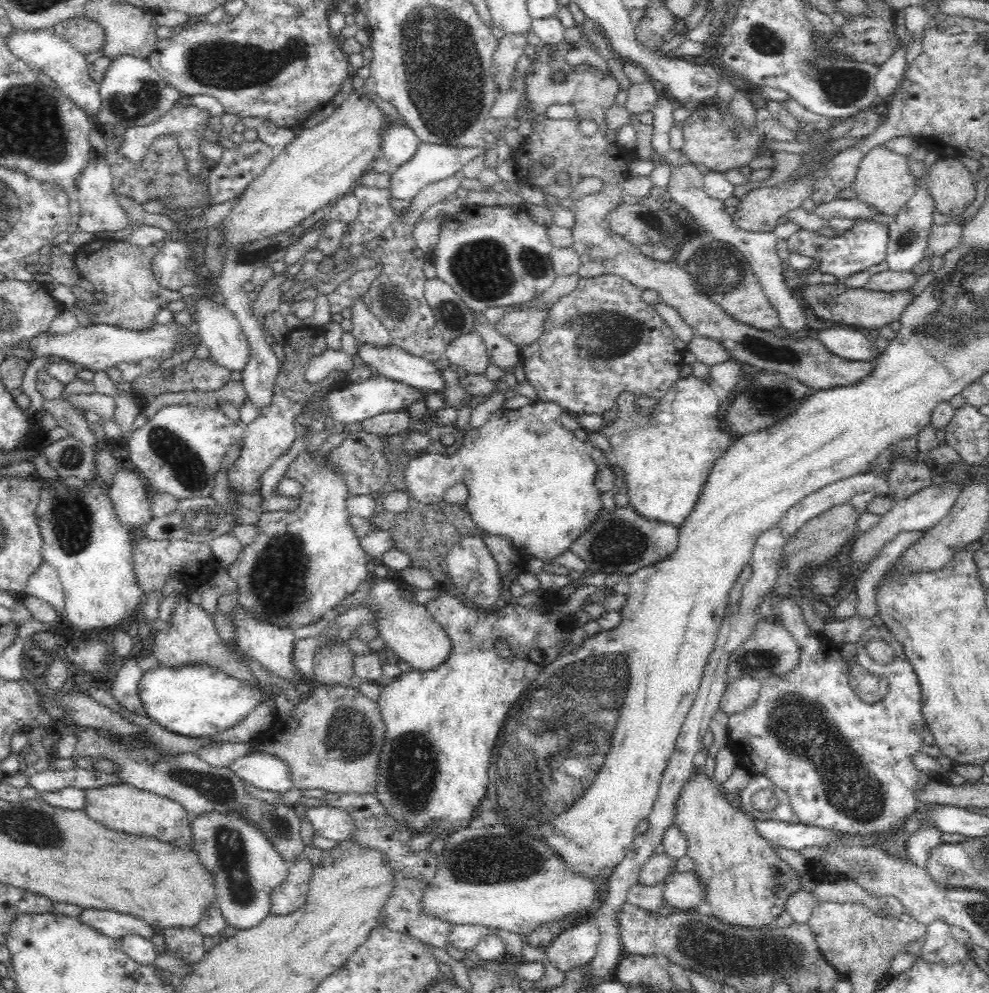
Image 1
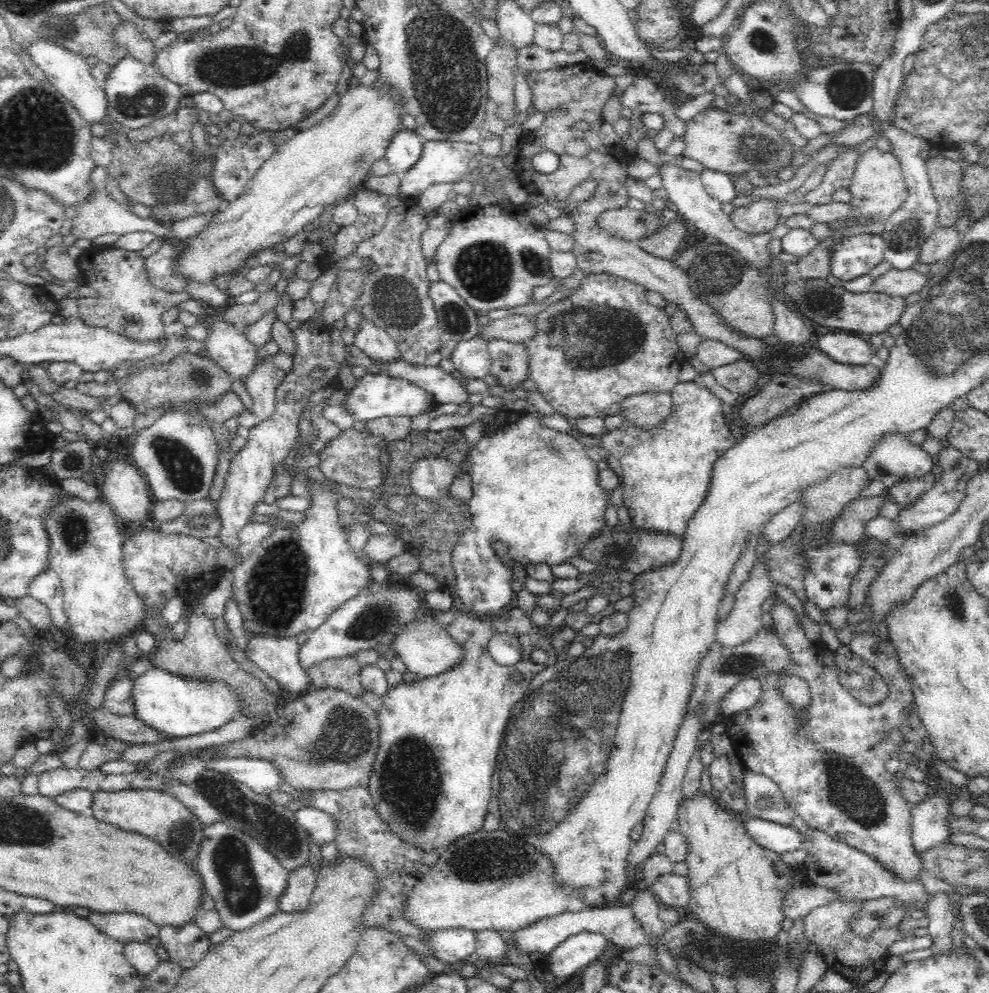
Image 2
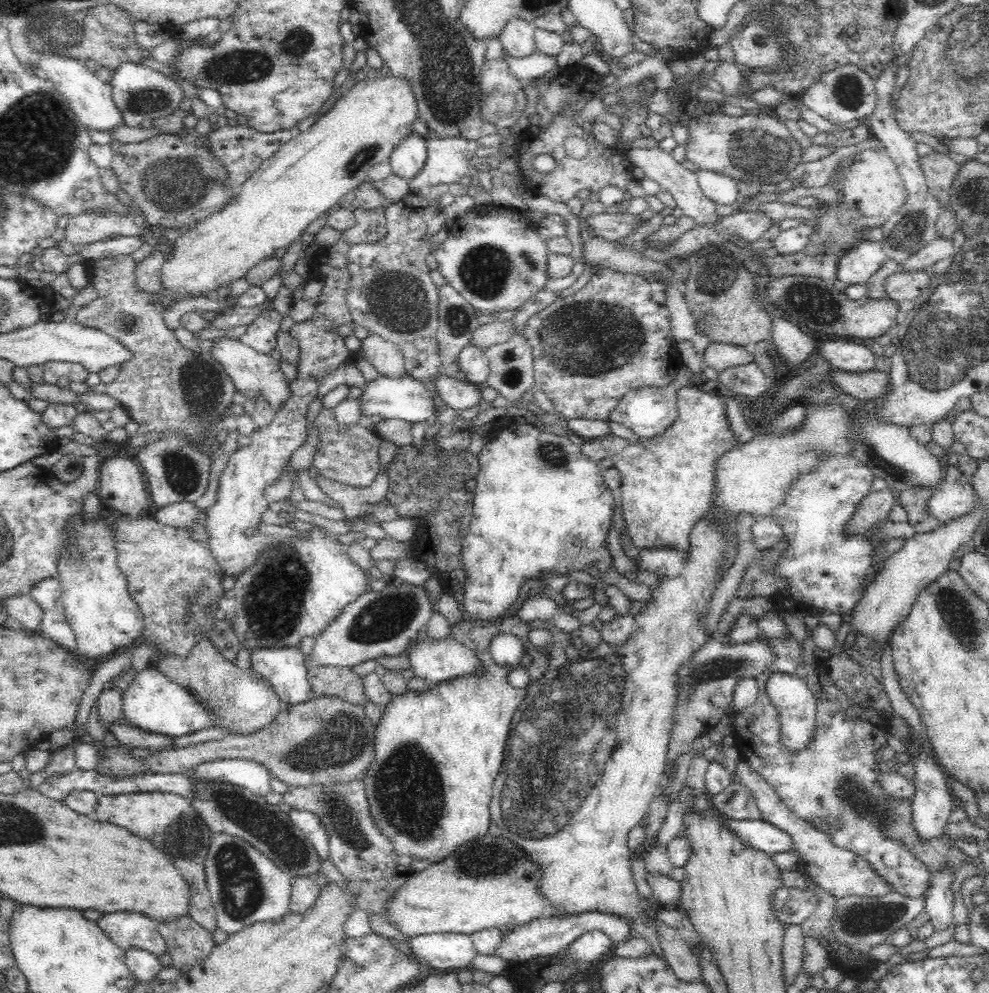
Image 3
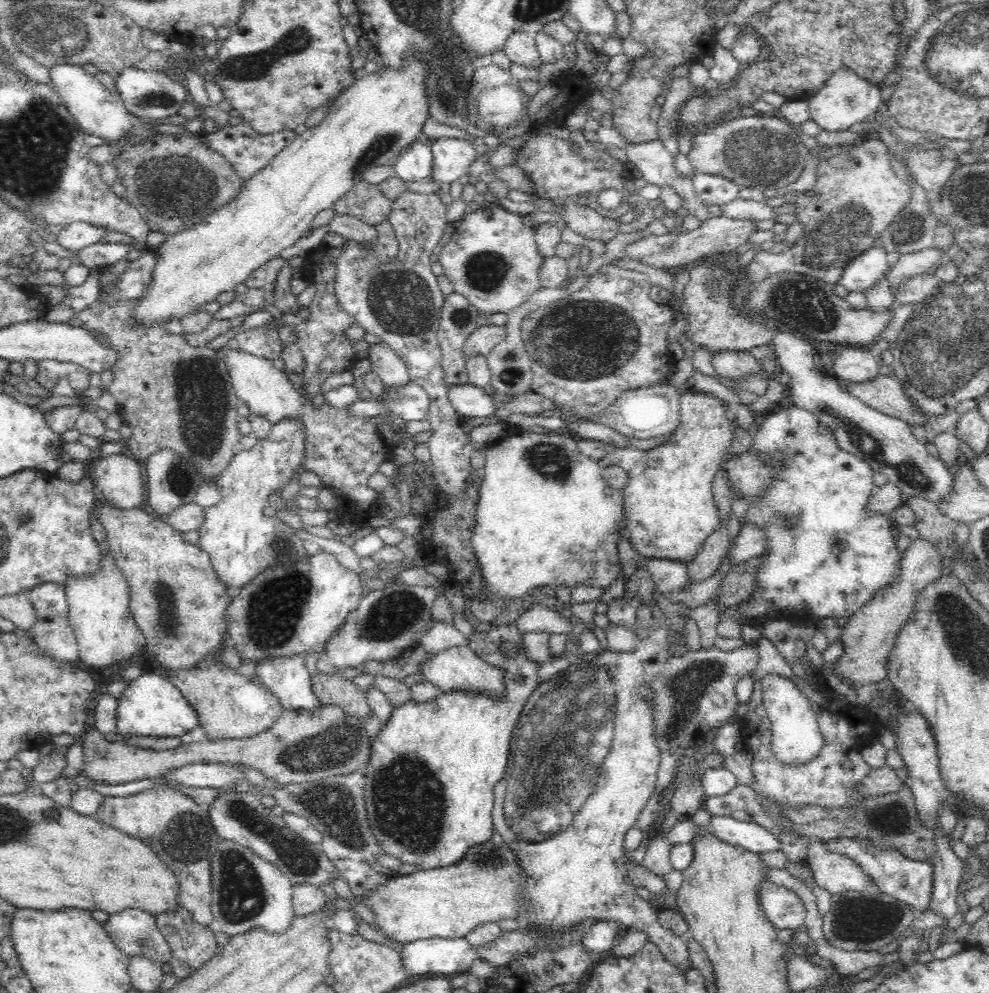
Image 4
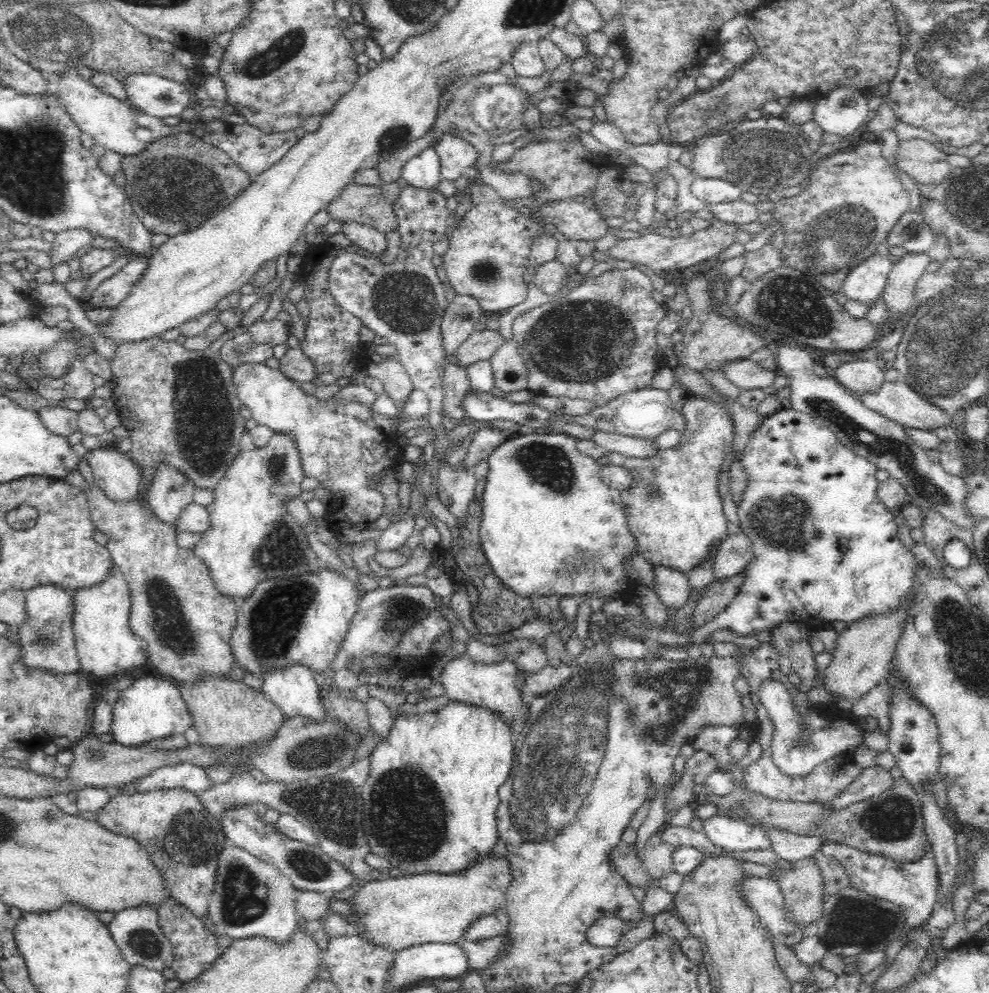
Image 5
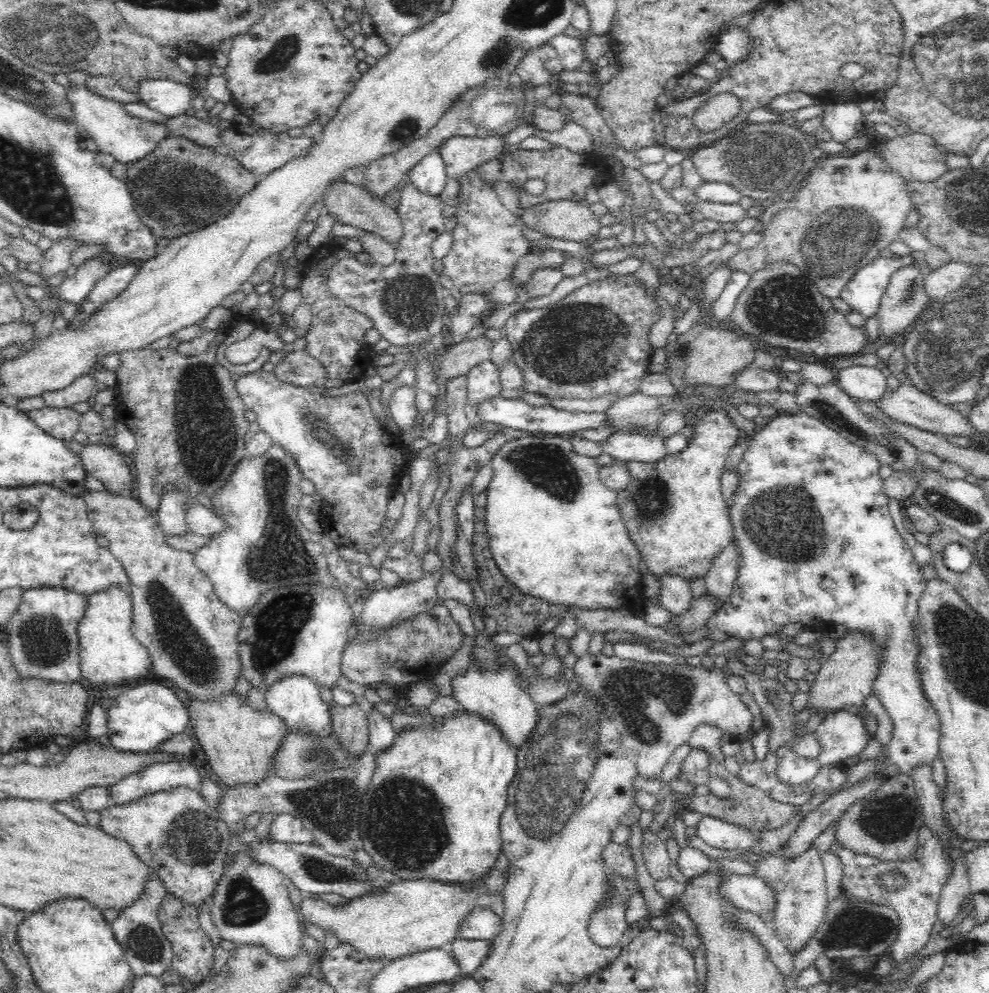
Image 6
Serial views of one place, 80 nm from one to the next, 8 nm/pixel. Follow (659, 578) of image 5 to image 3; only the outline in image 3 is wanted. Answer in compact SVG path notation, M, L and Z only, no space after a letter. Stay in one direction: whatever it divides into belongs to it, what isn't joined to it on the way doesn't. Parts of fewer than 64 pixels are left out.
M671 546L642 548L638 553L638 559L633 563L637 570L652 571L657 578L678 576L678 572L682 572L682 562L686 558L684 554L685 552Z

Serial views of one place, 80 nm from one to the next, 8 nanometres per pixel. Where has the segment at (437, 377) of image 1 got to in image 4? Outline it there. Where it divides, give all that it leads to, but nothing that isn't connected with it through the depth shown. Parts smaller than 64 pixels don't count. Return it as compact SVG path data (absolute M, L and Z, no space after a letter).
M470 382L466 384L446 384L446 396L457 410L458 416L490 417L497 405L483 389Z

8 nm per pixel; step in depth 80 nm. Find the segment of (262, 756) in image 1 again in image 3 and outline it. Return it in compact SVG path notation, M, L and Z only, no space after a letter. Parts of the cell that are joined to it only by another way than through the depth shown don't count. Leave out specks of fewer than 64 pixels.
M219 759L198 764L189 770L197 780L221 780L250 789L265 797L273 792L270 782L274 777L262 764L243 759Z

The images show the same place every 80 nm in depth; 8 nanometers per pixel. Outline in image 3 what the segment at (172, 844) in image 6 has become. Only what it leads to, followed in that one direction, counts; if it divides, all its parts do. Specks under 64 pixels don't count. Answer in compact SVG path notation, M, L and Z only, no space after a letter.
M133 792L117 795L103 795L98 798L94 810L95 818L100 822L115 824L126 828L136 836L146 838L174 860L174 866L182 872L184 880L192 889L189 915L202 928L212 932L217 926L217 916L204 876L202 864L206 858L206 848L210 846L211 828L194 811L190 801L183 796L170 792Z

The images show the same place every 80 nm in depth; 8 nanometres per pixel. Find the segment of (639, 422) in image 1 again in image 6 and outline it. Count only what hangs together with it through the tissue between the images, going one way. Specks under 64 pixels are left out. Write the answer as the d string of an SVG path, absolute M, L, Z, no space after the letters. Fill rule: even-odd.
M724 409L698 411L690 417L696 418L692 436L681 451L668 453L654 462L620 461L630 470L632 480L629 488L617 491L617 505L644 566L658 578L662 574L675 574L688 581L705 576L714 556L733 538L729 508L720 491L720 477L725 473L728 452L736 444L740 429ZM650 508L658 510L656 518L642 518Z

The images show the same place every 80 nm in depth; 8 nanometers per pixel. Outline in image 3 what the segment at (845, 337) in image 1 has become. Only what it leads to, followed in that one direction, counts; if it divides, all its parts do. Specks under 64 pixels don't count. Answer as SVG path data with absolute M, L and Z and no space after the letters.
M845 336L836 339L826 339L819 346L824 357L834 368L841 368L848 372L862 372L874 368L876 355L872 349L854 339Z

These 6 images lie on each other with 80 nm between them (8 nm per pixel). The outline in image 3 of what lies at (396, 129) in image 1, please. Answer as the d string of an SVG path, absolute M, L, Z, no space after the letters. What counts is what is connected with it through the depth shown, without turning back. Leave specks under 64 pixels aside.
M410 134L391 153L389 163L393 174L406 182L421 172L427 158L426 138L420 134Z

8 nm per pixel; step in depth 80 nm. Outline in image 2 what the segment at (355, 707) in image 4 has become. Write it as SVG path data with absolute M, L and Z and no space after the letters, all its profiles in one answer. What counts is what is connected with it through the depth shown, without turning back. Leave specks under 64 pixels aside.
M356 657L322 660L307 671L314 689L334 688L350 695L361 696L363 685L359 676L360 665Z

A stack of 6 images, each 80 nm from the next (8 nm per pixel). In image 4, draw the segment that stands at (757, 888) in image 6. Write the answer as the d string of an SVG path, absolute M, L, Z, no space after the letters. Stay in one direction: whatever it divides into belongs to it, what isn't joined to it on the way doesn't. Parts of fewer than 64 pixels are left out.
M768 880L760 888L760 901L766 918L777 928L791 928L794 931L795 944L805 947L812 943L810 935L799 928L804 924L807 915L804 903L796 893L784 886L777 886Z

